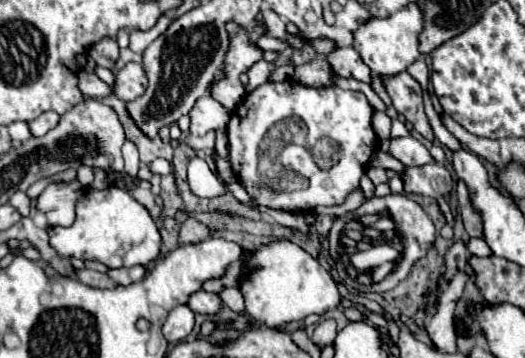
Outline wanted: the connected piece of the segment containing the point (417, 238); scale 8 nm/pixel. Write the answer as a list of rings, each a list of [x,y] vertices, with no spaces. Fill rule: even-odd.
[[[386,195],[382,199],[376,197],[372,201],[384,201],[384,211],[388,211],[390,217],[396,221],[398,233],[404,239],[402,261],[394,267],[392,275],[382,281],[382,291],[390,291],[408,277],[412,265],[432,247],[434,225],[424,213],[424,209],[404,195]]]

